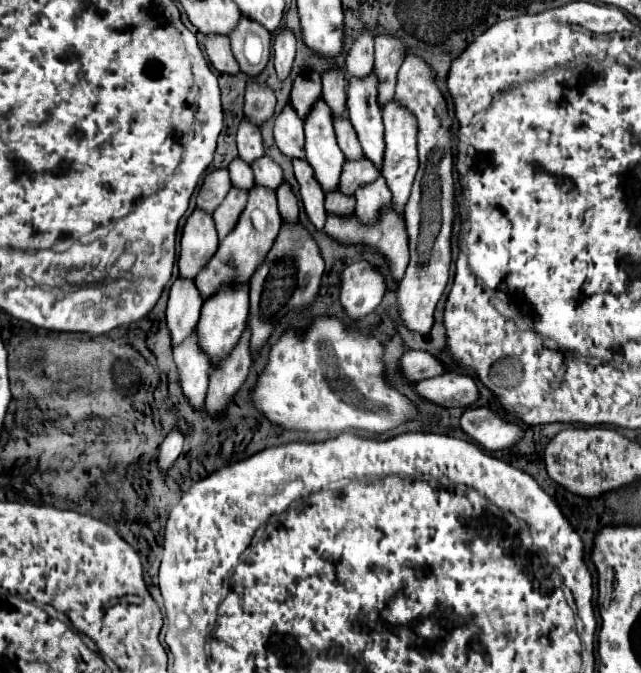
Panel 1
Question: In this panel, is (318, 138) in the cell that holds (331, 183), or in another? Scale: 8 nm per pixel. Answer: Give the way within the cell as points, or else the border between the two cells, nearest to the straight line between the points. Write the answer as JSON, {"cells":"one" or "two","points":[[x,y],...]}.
{"cells":"one","points":[[318,159]]}

